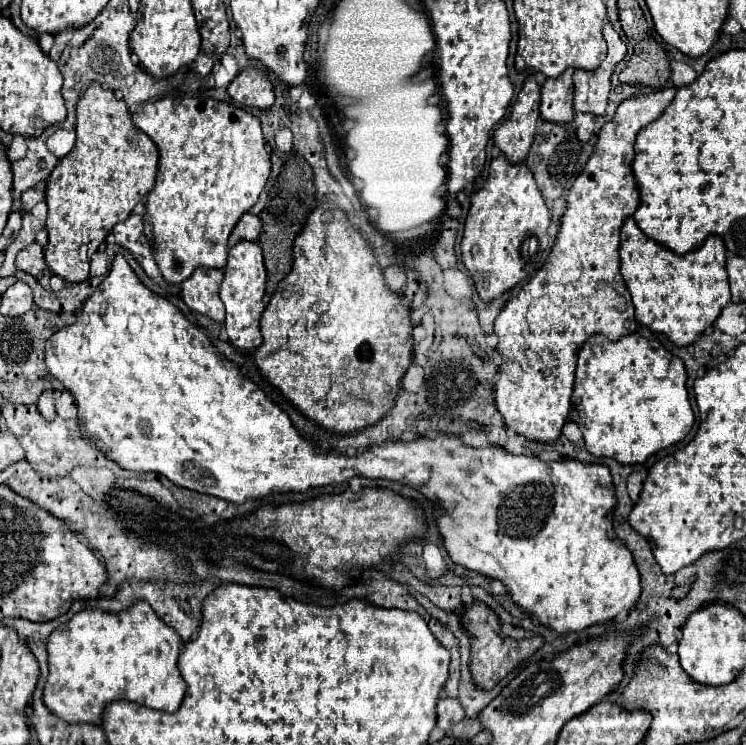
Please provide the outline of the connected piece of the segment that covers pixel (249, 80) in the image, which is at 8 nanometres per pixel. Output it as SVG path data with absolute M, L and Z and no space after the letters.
M246 66L228 86L228 96L242 106L268 108L274 102L274 86L264 72Z

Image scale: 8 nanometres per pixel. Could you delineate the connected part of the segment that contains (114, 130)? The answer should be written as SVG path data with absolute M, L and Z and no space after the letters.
M90 84L84 96L78 102L78 122L76 122L76 146L74 150L60 160L54 172L48 178L46 186L46 204L48 204L48 246L44 248L46 264L66 282L82 282L90 276L90 262L80 258L80 246L88 246L88 252L94 254L98 246L106 240L114 224L124 222L132 208L140 204L146 194L154 188L154 178L158 170L158 148L156 144L142 134L132 122L128 106L124 100L118 100L112 90L102 88L100 84Z

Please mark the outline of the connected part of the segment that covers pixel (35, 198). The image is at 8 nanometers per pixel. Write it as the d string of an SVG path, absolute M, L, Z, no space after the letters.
M30 188L30 190L26 190L24 194L22 194L22 208L26 210L26 212L30 212L38 202L42 202L44 200L44 192L42 190L38 190L38 188Z

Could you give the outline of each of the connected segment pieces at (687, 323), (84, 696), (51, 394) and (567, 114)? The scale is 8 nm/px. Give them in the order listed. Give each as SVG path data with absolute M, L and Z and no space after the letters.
M628 218L620 230L620 270L636 308L636 320L644 324L648 330L664 334L674 346L692 344L708 326L712 326L712 322L720 316L720 310L730 302L730 286L728 286L728 274L726 274L726 248L722 238L716 238L716 236L706 238L706 242L698 250L678 256L672 250L666 250L662 244L648 238L636 226L634 218Z
M138 600L130 608L116 614L104 612L100 608L86 608L78 612L70 622L58 626L46 642L50 674L44 686L44 702L48 710L58 714L60 718L66 718L68 722L94 724L100 724L102 710L112 700L130 700L148 708L176 712L186 690L186 684L178 670L180 648L182 640L178 632L170 628L164 620L160 620L146 600Z
M46 390L40 400L38 400L38 410L40 414L46 418L46 420L54 420L56 418L56 410L54 410L54 404L58 400L60 392L58 390Z
M566 70L560 78L546 80L540 90L540 118L546 122L556 122L570 126L574 120L572 110L572 74L574 70Z

